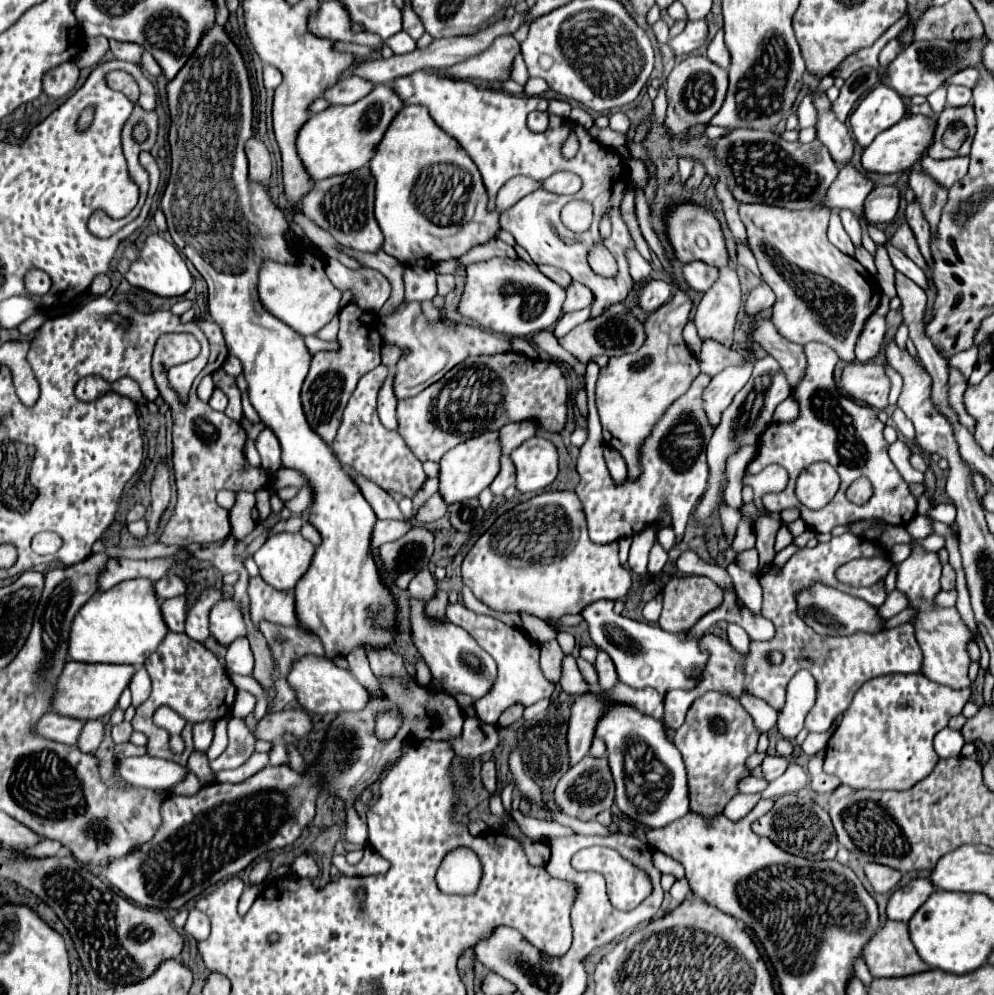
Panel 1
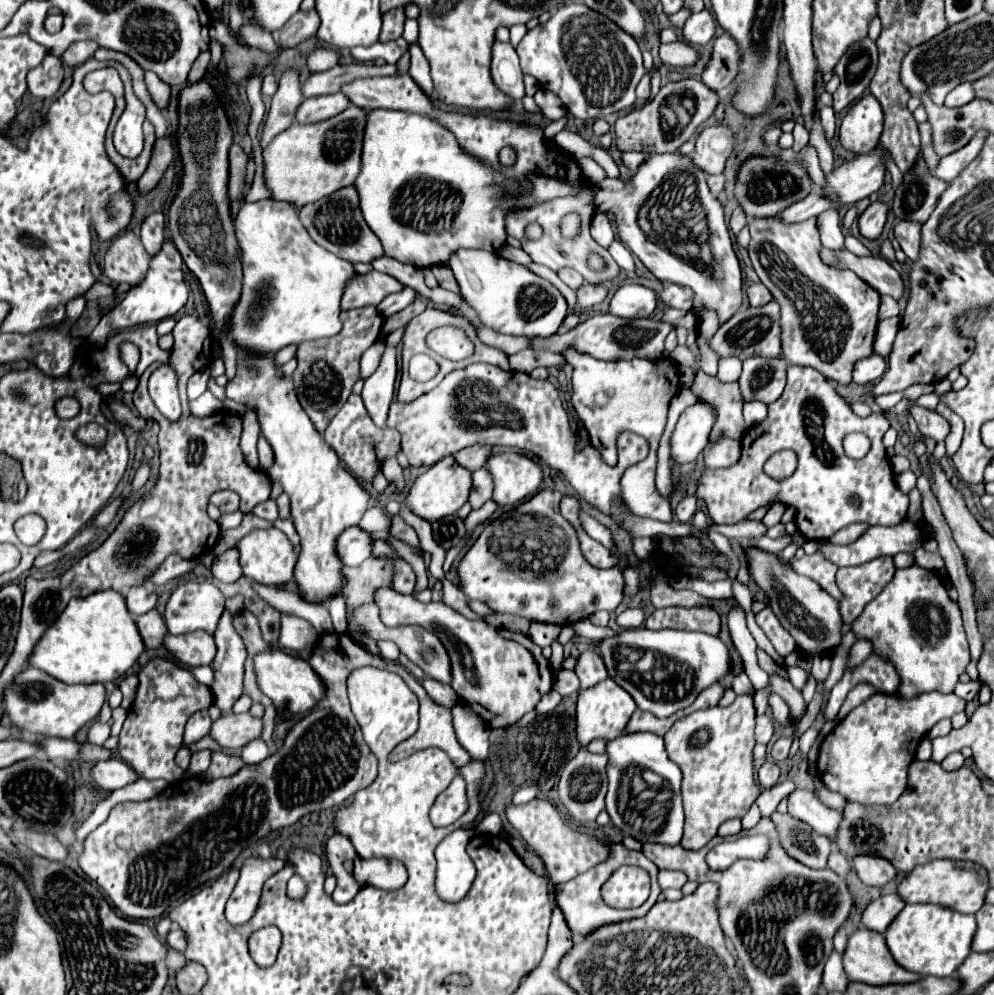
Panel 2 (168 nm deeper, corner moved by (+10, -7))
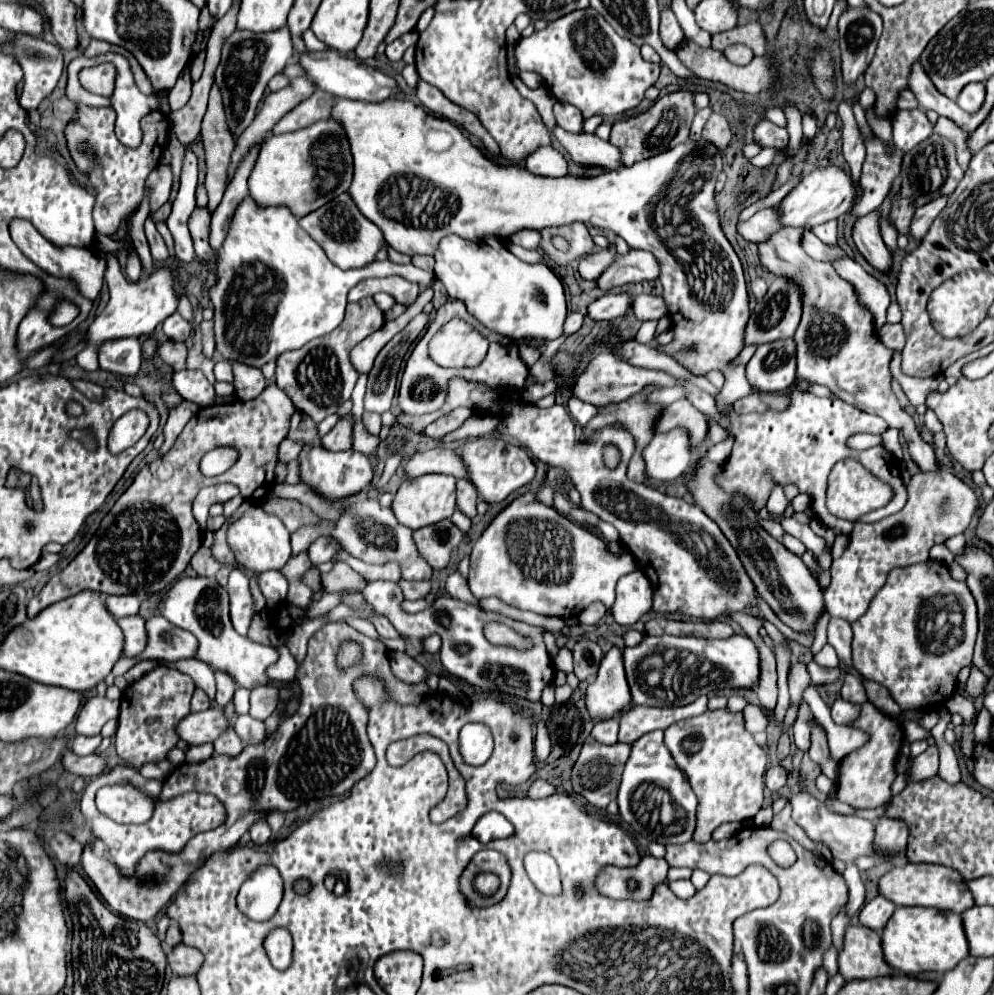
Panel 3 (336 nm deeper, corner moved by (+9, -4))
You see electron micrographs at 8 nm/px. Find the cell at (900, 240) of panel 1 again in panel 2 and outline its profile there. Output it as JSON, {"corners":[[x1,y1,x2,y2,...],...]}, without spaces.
{"corners":[[902,220,902,222,896,224,896,228,894,228,894,236,896,236,896,240,900,242,904,254,906,254,910,260,916,260,916,258,918,258,920,230,922,230,922,224,914,224,914,222,910,222,910,220]]}

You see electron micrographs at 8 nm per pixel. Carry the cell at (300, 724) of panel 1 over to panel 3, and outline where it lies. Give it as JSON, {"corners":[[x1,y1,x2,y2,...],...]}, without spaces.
{"corners":[[207,709,203,713,189,713,179,723,179,737,189,745,203,745,213,743,221,733,229,727,229,719,225,717,223,709]]}

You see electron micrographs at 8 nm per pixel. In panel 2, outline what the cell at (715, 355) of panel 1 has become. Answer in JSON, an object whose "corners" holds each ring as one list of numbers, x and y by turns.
{"corners":[[700,370,692,390,696,396,714,404,714,408,718,410,718,422,710,434,710,442,718,440,724,432,734,440,740,440,744,436,744,418,742,418,744,400,740,396,738,382,722,384,716,376,708,376]]}

